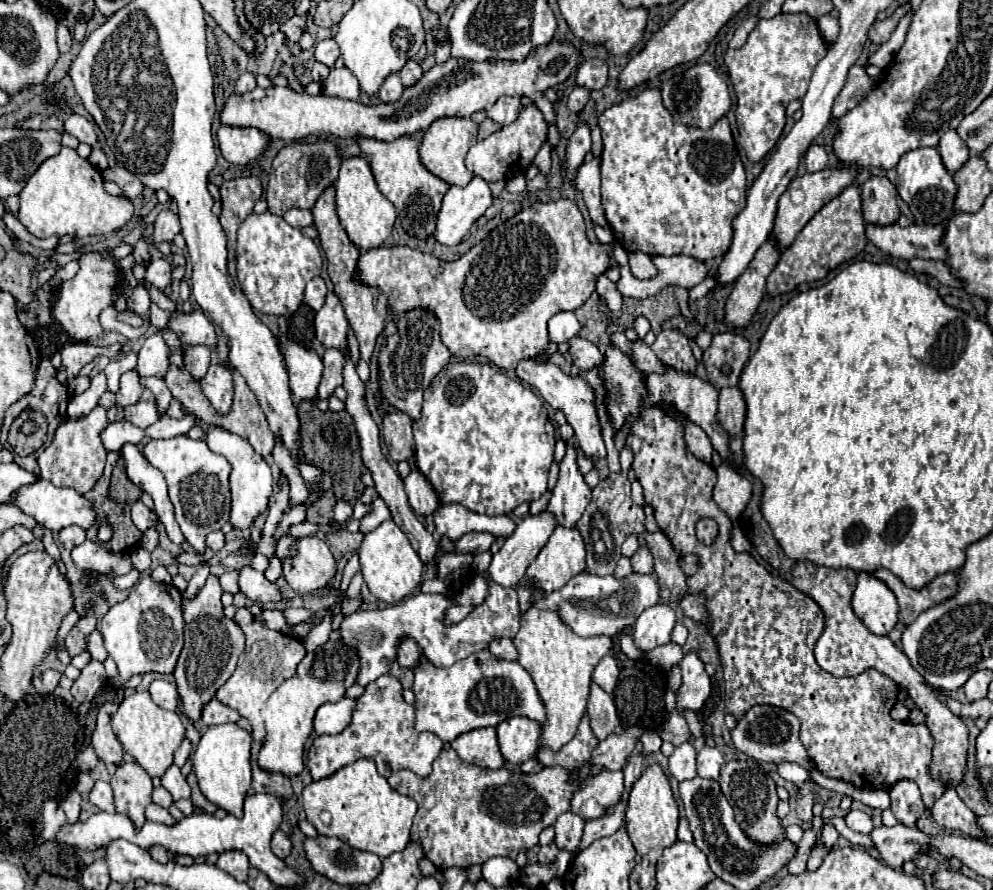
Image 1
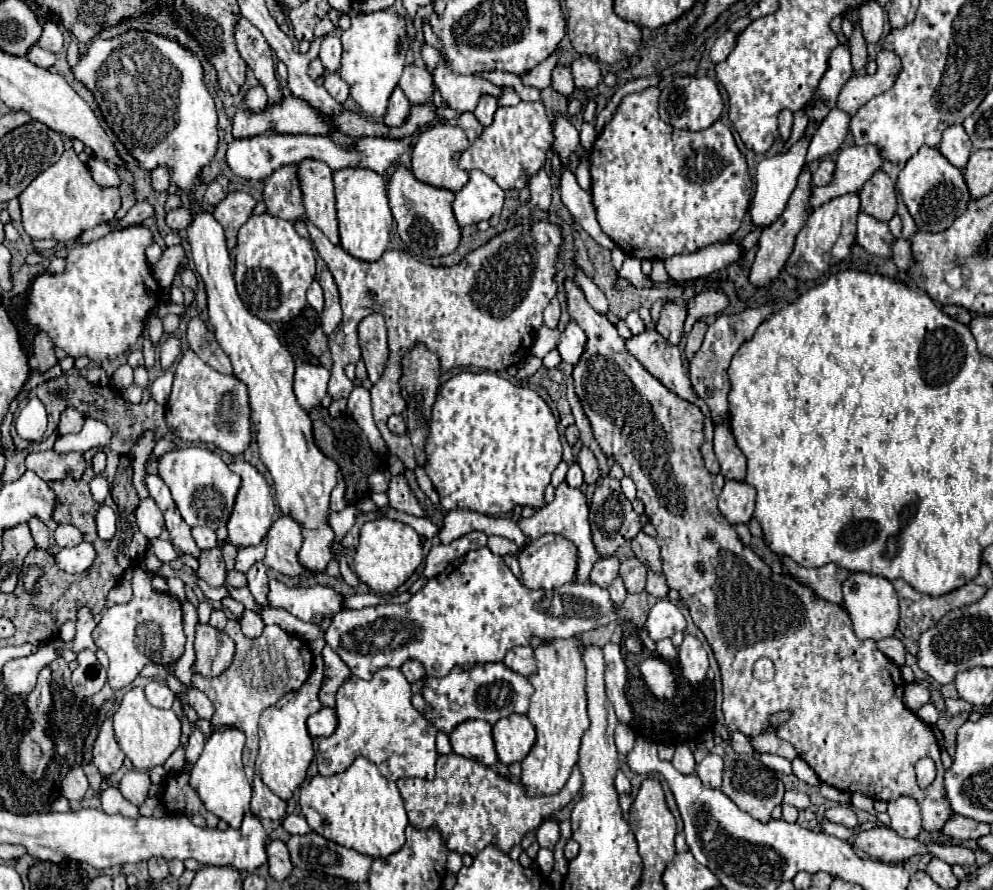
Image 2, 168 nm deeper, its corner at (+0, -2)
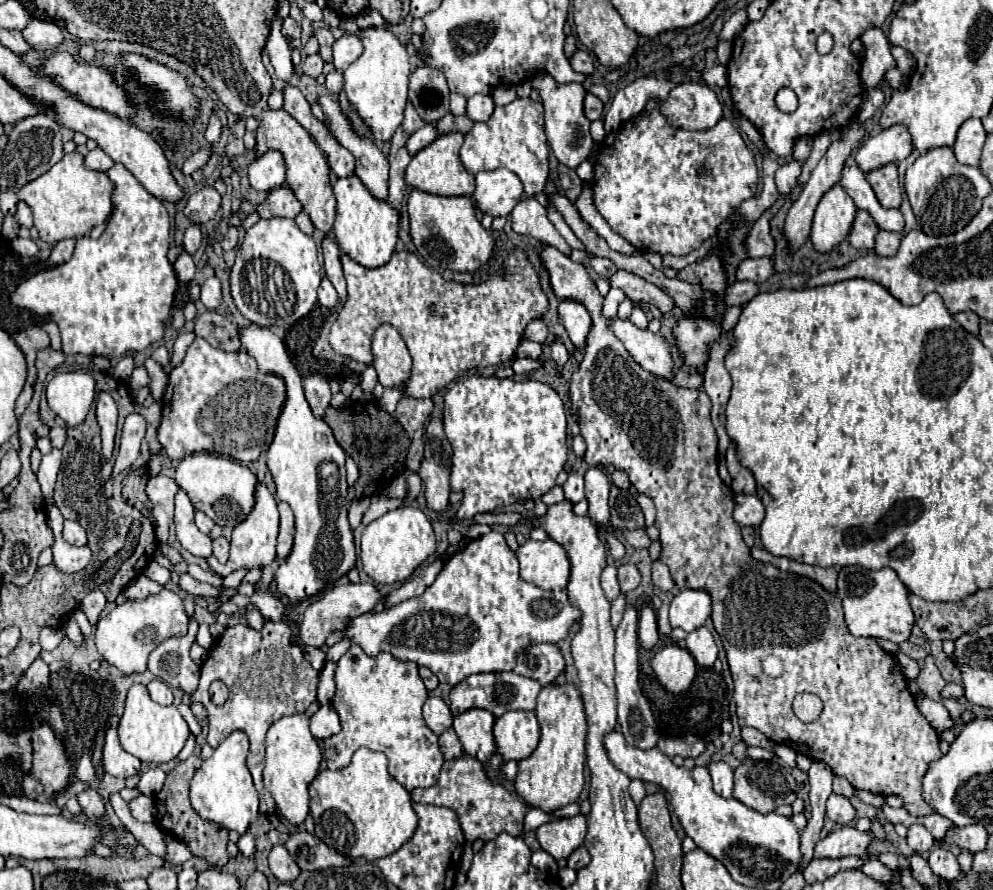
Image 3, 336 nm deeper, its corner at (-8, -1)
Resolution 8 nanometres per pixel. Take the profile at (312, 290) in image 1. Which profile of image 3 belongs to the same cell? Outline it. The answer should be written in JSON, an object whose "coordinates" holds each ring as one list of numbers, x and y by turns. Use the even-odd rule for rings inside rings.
{"coordinates":[[322,278,322,284,318,288,318,302,322,306,330,308,330,310,338,306,338,294,336,294,336,290,334,290,334,286,332,286,332,282,328,278]]}

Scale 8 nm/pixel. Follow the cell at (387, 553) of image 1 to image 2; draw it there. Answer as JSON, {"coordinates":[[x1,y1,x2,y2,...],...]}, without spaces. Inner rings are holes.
{"coordinates":[[374,519,364,523,360,531,360,543,354,555,354,571,362,583,366,583,372,591,384,595,394,593,404,581,408,581,412,573,420,567,422,559,424,555,420,537,412,527,392,519]]}

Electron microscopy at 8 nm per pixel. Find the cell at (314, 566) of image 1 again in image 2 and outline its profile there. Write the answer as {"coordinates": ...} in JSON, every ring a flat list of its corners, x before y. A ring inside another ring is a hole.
{"coordinates":[[282,517,274,521,268,531,268,551,262,563,288,577,306,575,308,569,304,569,304,565,300,565,298,561,298,551,302,543,304,535,300,525,290,517]]}

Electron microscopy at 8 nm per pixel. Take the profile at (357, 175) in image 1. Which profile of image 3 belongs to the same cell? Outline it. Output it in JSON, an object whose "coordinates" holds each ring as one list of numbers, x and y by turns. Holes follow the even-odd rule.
{"coordinates":[[358,176,338,178,334,184,336,198,336,220,332,226,332,236,338,246,364,268,380,268,384,266,396,246,398,240,398,214,390,208,388,202,376,200,360,182]]}

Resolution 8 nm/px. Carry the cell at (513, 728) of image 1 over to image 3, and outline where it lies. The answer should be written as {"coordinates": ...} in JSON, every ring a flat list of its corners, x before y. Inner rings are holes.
{"coordinates":[[512,710,494,722,496,750,504,760,528,758,540,742,540,726,534,712]]}

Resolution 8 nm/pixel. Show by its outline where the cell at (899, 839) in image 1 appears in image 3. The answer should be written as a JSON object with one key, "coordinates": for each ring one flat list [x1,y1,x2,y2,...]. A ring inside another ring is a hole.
{"coordinates":[[842,826,830,832,826,838,818,840,814,848,814,858,842,858,842,856,862,856,872,842,870,832,858,832,854,826]]}

